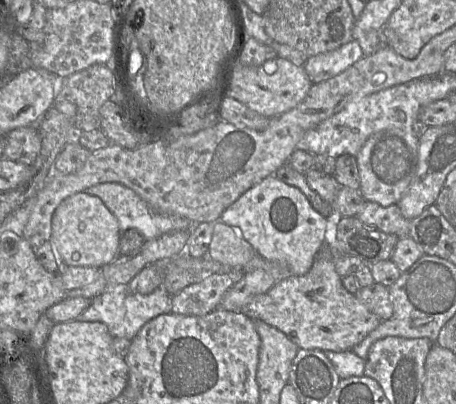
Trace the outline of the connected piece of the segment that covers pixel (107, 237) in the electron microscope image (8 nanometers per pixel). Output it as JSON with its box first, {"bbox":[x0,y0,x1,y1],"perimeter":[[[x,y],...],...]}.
{"bbox":[50,191,121,268],"perimeter":[[[86,191],[67,197],[54,212],[50,240],[62,266],[102,268],[119,255],[121,236],[114,214],[99,197]]]}

